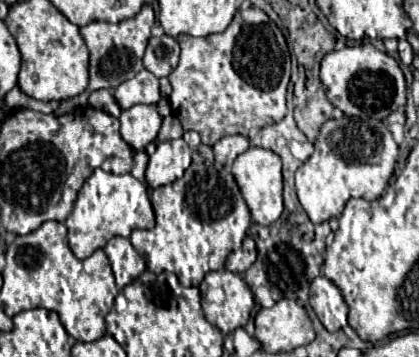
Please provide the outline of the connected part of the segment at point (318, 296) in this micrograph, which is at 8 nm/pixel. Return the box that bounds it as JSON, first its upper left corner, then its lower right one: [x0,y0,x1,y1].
[309,277,347,331]

